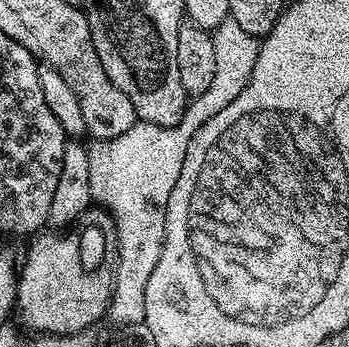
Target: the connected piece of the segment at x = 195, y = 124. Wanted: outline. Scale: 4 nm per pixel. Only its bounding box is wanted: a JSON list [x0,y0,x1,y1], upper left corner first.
[90,18,260,325]

